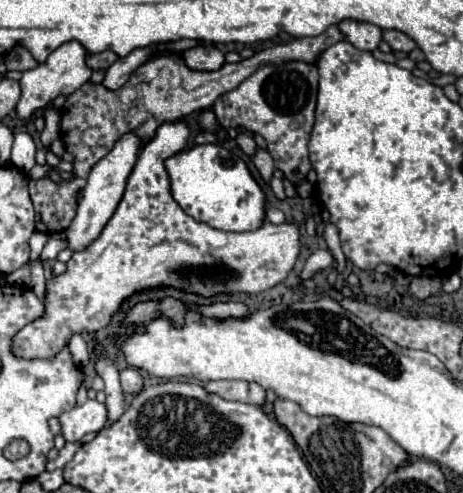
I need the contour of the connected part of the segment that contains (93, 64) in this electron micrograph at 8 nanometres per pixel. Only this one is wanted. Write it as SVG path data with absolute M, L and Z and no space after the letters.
M104 50L104 52L98 52L98 54L90 54L86 64L92 70L108 70L110 64L114 64L114 60L118 60L118 56L112 50Z

